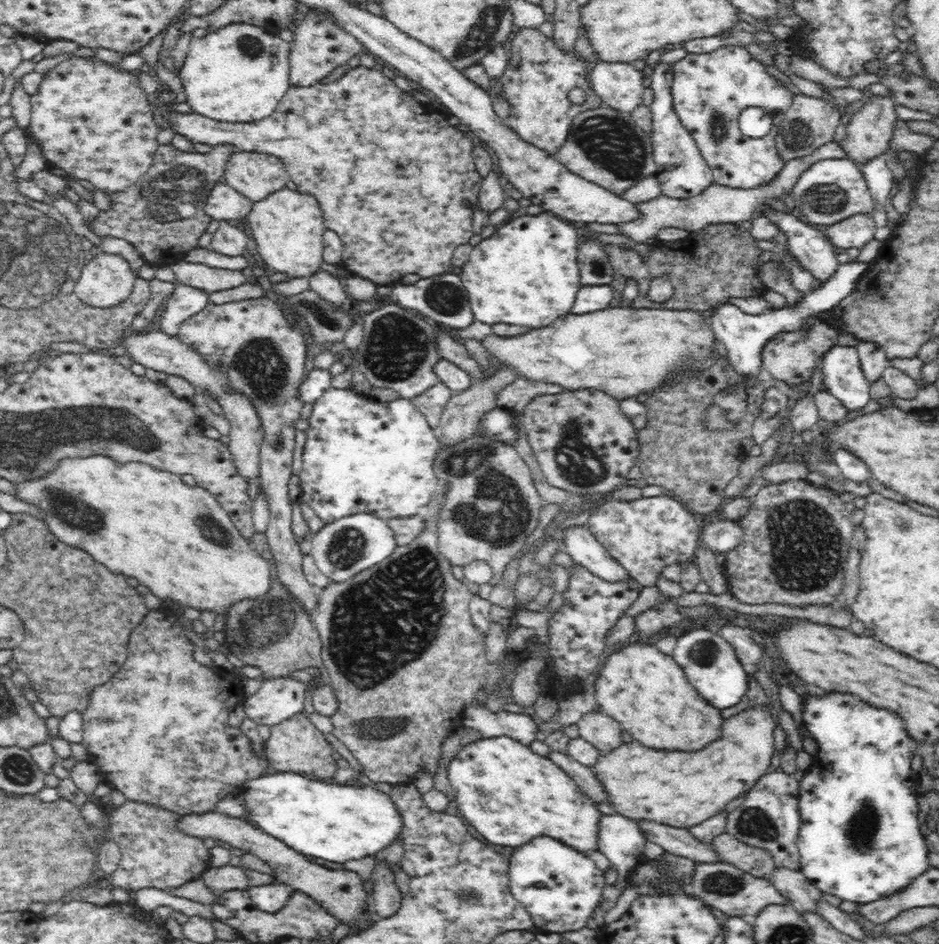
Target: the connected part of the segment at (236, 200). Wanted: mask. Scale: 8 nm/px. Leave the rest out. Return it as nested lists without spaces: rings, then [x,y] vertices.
[[[223,182],[216,184],[206,196],[205,213],[214,220],[246,220],[253,202]]]

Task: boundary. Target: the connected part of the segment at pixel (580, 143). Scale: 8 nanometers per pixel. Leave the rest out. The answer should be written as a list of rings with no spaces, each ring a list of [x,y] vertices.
[[[603,105],[574,116],[568,140],[554,155],[574,175],[619,195],[640,180],[655,175],[656,163],[649,136],[632,121],[628,112]]]

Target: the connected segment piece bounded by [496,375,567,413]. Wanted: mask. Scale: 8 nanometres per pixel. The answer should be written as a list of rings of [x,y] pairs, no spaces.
[[[517,375],[515,382],[512,382],[504,391],[498,394],[496,406],[519,413],[535,396],[558,394],[566,391],[567,389],[564,386],[559,386],[558,384],[535,382],[534,380],[527,380],[522,375]]]

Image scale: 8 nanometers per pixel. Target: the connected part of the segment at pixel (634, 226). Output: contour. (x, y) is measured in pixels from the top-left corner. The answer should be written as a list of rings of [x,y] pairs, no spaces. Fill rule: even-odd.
[[[828,142],[809,155],[790,159],[785,162],[784,169],[780,175],[770,184],[754,188],[752,190],[744,190],[740,188],[730,188],[728,186],[720,186],[714,184],[710,188],[706,188],[704,192],[697,194],[689,199],[670,198],[666,195],[660,195],[646,202],[637,202],[636,207],[640,209],[640,216],[632,222],[616,223],[615,226],[621,235],[631,238],[638,243],[652,243],[656,240],[657,232],[664,227],[680,227],[686,230],[700,230],[703,226],[710,223],[739,223],[749,225],[754,210],[758,210],[756,206],[765,205],[772,202],[772,199],[779,199],[786,191],[791,192],[791,188],[796,184],[796,180],[800,178],[800,174],[804,170],[808,170],[812,164],[819,160],[842,159],[846,158],[840,144]]]

